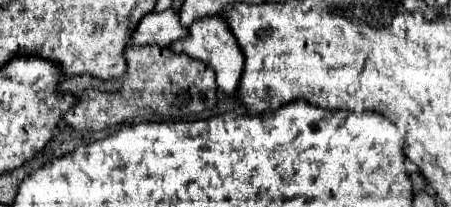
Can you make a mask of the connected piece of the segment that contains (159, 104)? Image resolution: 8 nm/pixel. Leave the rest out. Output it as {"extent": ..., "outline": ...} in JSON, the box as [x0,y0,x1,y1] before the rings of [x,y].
{"extent":[62,46,218,130],"outline":[[[128,46],[124,50],[124,58],[128,68],[116,80],[80,76],[62,82],[62,88],[78,100],[64,116],[66,126],[74,130],[104,130],[124,124],[134,116],[152,122],[188,122],[194,120],[194,114],[196,118],[210,118],[216,114],[218,86],[214,70],[208,64],[194,60],[184,52],[176,54],[170,48],[160,46]]]}

